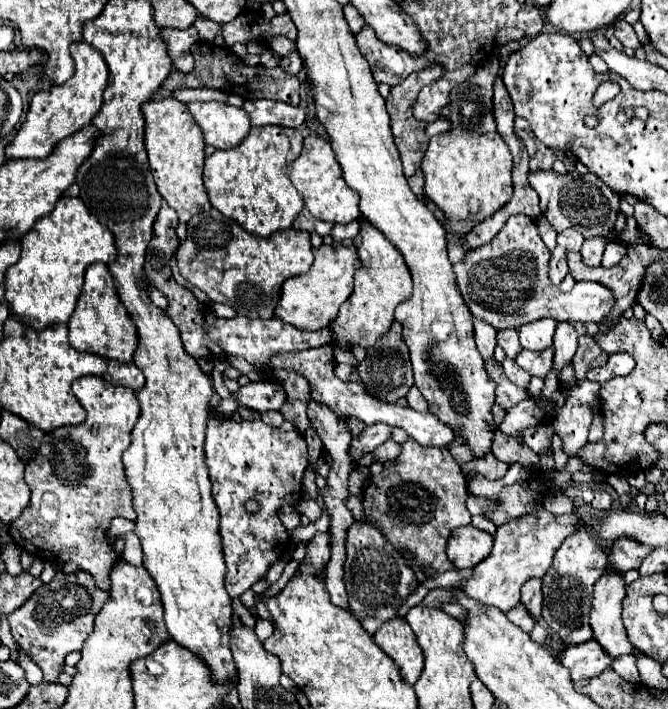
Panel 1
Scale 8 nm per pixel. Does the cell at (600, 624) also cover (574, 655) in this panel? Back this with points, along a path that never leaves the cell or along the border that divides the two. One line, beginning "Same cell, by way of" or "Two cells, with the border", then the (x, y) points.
Two cells, with the border (592, 639), (597, 640), (597, 642), (603, 647), (603, 650), (605, 650), (606, 655), (612, 656), (614, 659)

